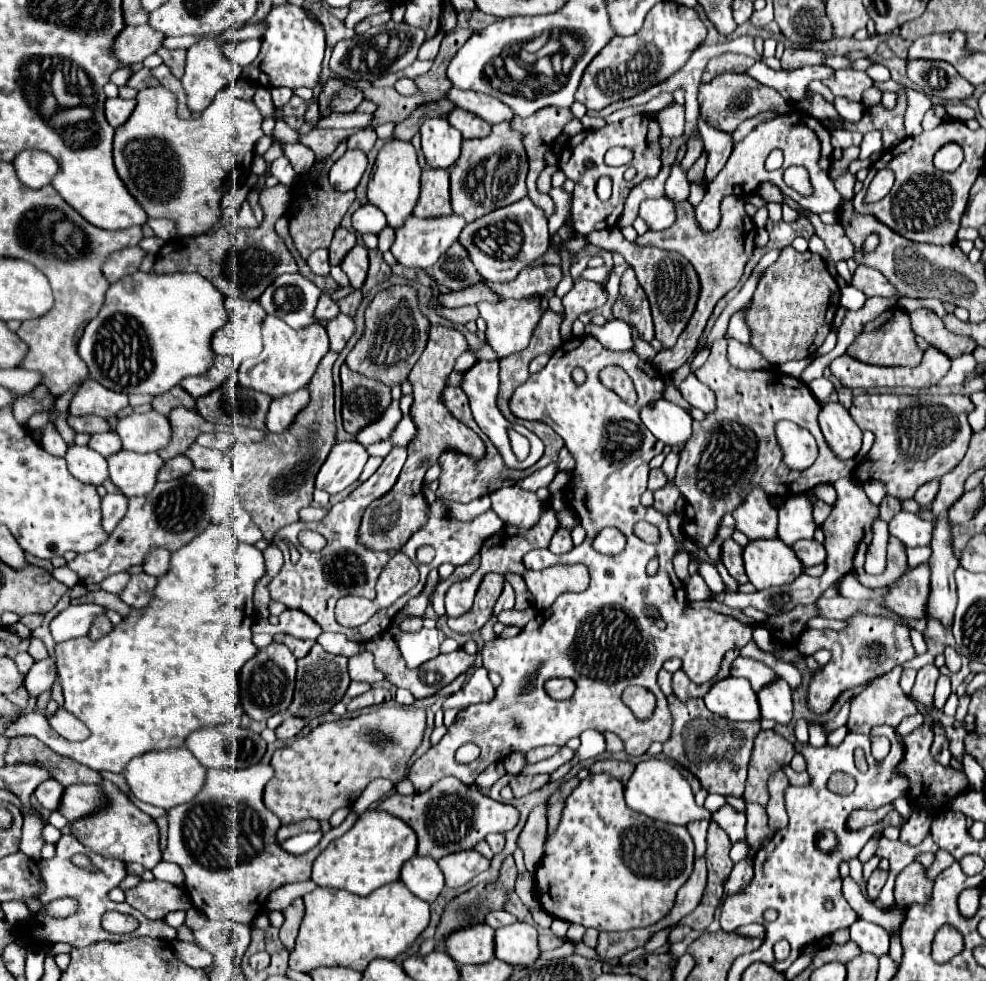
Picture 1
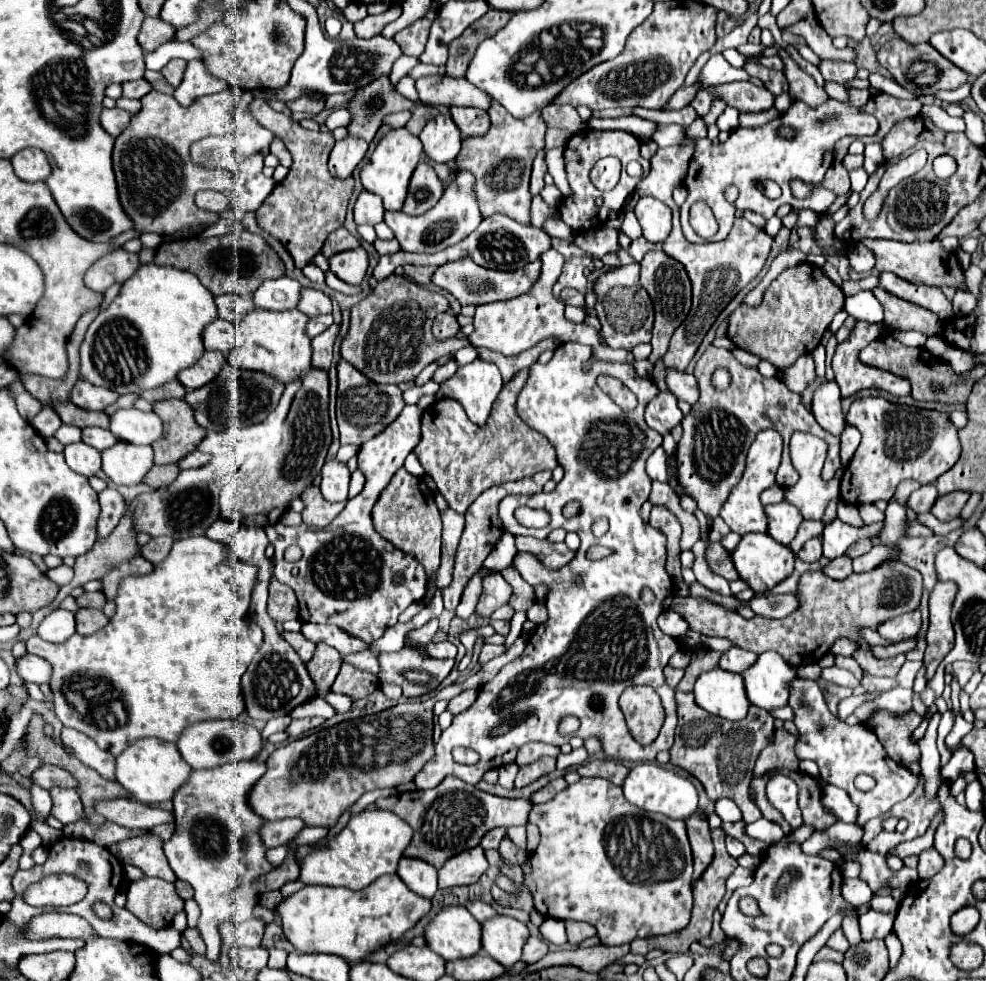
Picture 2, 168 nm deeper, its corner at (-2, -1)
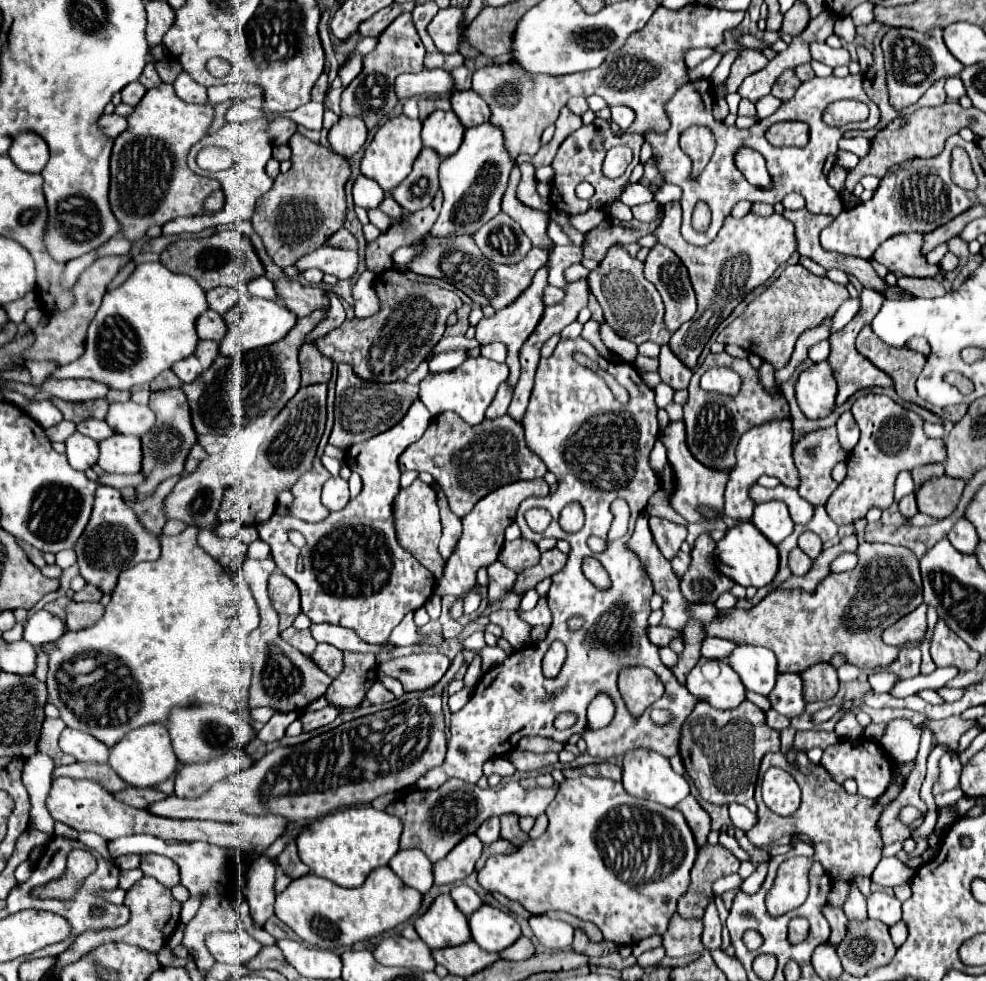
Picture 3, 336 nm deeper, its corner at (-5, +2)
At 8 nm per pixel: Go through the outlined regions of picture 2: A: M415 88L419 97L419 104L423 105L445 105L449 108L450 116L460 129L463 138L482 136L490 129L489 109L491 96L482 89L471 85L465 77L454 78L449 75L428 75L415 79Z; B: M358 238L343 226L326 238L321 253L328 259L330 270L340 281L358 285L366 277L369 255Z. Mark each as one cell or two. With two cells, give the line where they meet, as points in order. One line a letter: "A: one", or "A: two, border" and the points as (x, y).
A: two, border (450, 107), (452, 105), (470, 105), (486, 110)
B: two, border (362, 245), (336, 252), (327, 258)

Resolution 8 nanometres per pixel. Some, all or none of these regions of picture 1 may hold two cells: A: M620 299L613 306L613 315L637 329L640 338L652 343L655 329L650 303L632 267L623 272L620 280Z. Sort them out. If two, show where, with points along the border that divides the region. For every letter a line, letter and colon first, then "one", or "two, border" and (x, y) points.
A: one

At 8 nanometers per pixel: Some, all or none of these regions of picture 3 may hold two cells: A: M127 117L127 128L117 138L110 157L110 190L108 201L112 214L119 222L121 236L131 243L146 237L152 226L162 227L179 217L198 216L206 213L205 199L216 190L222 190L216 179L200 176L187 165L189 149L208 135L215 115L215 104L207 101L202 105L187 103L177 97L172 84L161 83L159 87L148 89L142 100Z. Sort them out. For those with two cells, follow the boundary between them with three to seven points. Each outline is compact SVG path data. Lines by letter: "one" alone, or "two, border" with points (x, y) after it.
A: one

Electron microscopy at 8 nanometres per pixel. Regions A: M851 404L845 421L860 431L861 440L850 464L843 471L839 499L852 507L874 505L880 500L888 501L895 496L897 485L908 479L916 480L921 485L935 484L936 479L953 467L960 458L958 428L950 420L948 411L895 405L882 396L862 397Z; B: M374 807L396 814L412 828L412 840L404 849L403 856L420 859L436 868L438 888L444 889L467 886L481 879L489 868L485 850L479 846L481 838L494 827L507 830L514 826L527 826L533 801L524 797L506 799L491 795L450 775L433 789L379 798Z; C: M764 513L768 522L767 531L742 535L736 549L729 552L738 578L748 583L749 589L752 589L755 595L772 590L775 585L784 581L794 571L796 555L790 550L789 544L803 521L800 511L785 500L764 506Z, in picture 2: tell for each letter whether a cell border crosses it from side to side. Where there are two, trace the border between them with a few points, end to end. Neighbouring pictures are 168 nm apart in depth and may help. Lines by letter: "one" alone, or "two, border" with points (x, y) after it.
A: one
B: two, border (478, 846), (476, 845), (454, 854), (438, 870)
C: two, border (765, 532), (778, 542), (788, 546)

